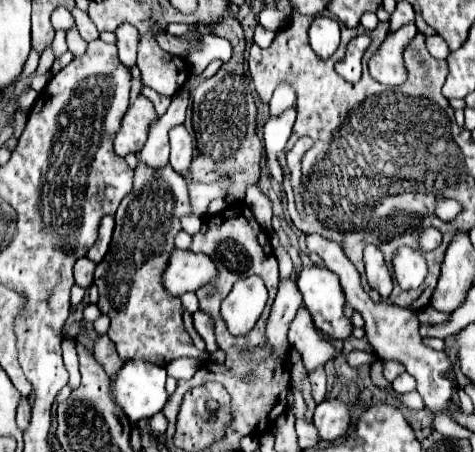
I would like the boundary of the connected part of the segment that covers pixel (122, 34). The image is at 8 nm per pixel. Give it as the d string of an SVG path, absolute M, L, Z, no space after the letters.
M121 25L117 31L117 49L119 49L119 59L127 69L133 69L137 61L137 43L139 43L139 33L133 25Z

